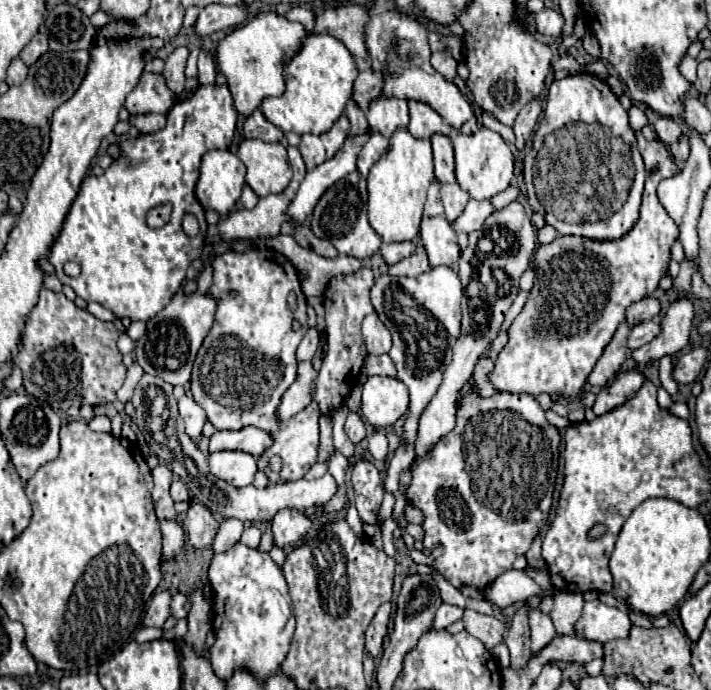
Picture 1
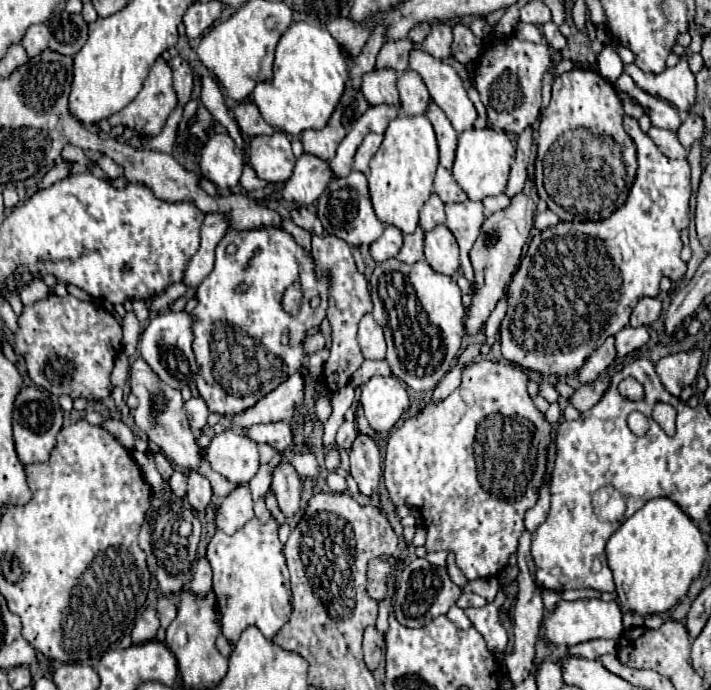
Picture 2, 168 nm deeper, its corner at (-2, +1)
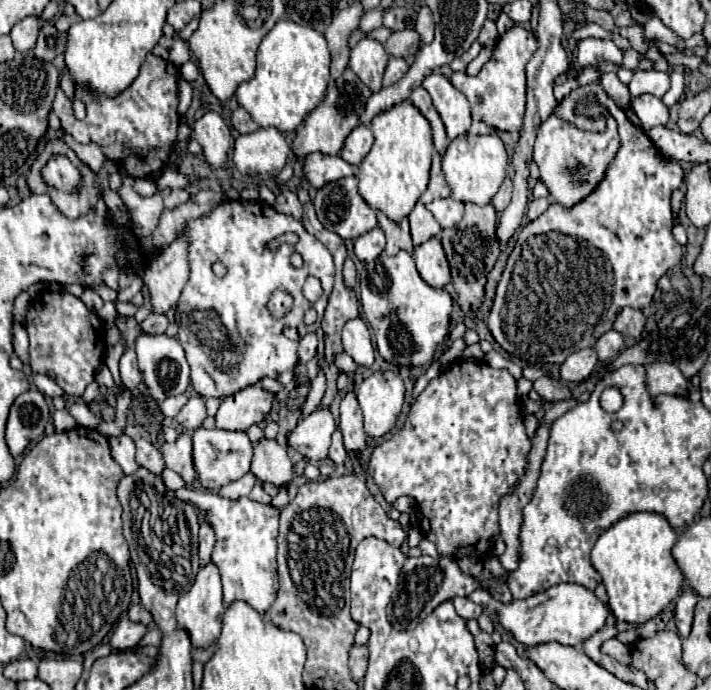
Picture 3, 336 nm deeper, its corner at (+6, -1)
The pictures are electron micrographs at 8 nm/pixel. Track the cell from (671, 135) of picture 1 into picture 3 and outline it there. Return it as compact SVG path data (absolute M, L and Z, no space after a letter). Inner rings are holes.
M642 94L634 98L632 110L640 118L644 130L650 130L654 126L664 126L668 122L668 108L662 104L660 98L652 94Z

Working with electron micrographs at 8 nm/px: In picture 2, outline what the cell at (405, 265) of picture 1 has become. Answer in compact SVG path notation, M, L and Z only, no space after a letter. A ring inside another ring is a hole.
M418 226L414 234L408 234L404 236L404 246L402 250L398 252L396 260L404 262L404 264L416 264L420 260L424 260L424 250L422 250L422 244L424 244L424 230Z

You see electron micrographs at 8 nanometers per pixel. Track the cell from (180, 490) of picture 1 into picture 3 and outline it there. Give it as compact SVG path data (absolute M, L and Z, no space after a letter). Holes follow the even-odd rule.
M164 468L160 476L162 476L166 488L170 488L170 490L178 490L178 488L184 488L184 486L186 486L186 482L182 480L182 476L176 474L176 472L170 470L170 468Z

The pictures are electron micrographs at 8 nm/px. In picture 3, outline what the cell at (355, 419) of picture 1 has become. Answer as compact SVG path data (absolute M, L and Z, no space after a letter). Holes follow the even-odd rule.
M336 430L334 436L332 436L332 446L330 446L330 454L328 458L336 464L336 466L342 466L344 460L346 460L346 448L344 448L344 442L342 442L342 432Z

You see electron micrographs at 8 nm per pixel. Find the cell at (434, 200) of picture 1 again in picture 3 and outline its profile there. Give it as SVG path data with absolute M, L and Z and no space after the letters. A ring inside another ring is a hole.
M418 202L414 206L414 210L408 214L408 220L410 220L410 232L412 232L414 246L424 244L426 240L438 236L442 230L442 226L434 220L434 216L430 216L430 212L426 212L426 206L422 202Z

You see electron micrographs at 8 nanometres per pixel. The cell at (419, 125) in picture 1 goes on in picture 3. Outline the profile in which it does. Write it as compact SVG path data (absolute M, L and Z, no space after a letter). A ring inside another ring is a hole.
M390 56L388 60L388 66L386 66L386 72L384 72L384 80L382 80L382 86L390 86L394 82L398 82L404 74L406 74L406 68L408 62L404 58L396 58L396 56Z

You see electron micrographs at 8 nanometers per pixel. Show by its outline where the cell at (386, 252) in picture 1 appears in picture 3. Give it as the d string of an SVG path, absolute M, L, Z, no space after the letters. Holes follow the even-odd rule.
M376 226L372 228L370 232L362 234L356 242L354 242L354 254L358 256L358 260L362 262L370 262L370 260L376 260L382 250L384 250L384 236L382 236L382 230Z

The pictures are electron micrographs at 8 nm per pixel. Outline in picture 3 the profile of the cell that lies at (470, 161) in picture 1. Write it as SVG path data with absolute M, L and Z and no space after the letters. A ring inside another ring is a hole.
M498 134L458 136L448 144L442 156L442 172L452 190L450 198L458 202L474 202L478 206L486 206L492 202L502 180L506 178L506 166L508 166L508 154Z

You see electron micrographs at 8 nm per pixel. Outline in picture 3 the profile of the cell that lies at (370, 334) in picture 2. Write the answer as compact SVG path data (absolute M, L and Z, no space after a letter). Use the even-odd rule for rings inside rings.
M354 318L346 322L342 330L342 344L344 352L352 356L358 366L372 366L374 364L374 348L370 340L370 332L362 318Z

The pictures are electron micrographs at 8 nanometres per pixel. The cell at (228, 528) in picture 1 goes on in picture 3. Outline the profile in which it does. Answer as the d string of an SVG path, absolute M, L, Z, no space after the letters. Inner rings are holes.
M248 472L248 474L244 474L240 480L234 480L234 482L226 484L226 486L220 490L220 496L226 496L226 498L236 500L238 496L250 494L250 490L252 490L252 486L254 486L256 482L258 482L256 476L254 476L252 472Z

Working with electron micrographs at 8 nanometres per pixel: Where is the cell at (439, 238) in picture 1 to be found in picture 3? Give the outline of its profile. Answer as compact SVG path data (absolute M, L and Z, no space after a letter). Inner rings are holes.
M438 238L414 248L414 262L422 280L432 288L444 288L450 282L450 268Z

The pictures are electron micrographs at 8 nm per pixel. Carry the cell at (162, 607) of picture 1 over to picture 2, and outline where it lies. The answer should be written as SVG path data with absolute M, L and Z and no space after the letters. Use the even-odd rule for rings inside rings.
M146 608L146 610L142 612L142 616L136 620L136 626L134 626L134 630L132 630L132 640L134 640L134 644L154 640L158 628L160 628L160 620L158 620L156 610L154 610L154 608Z

